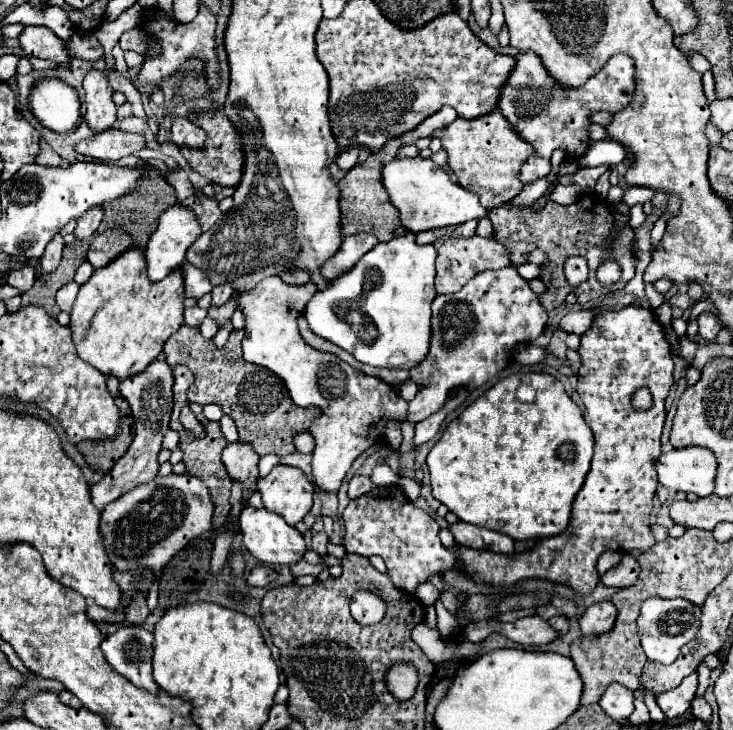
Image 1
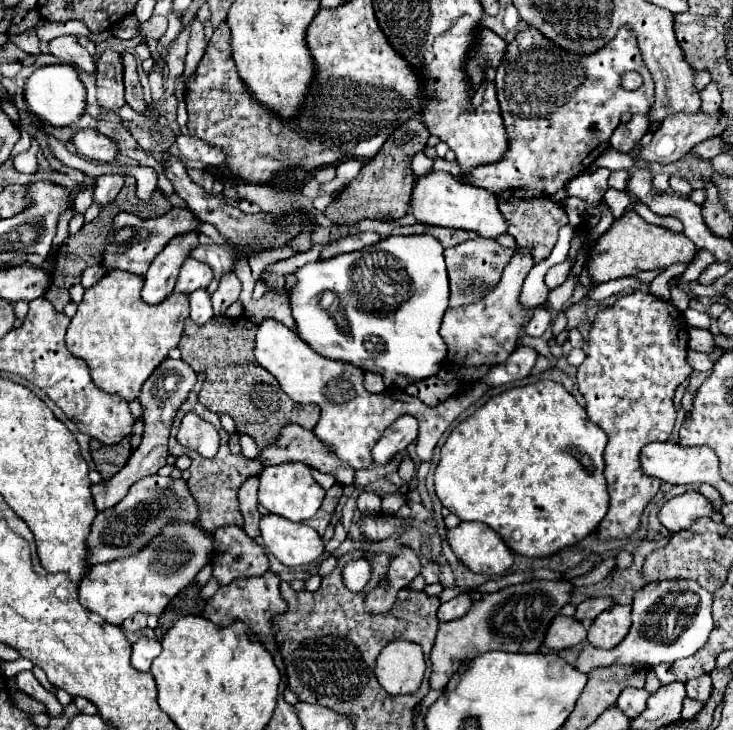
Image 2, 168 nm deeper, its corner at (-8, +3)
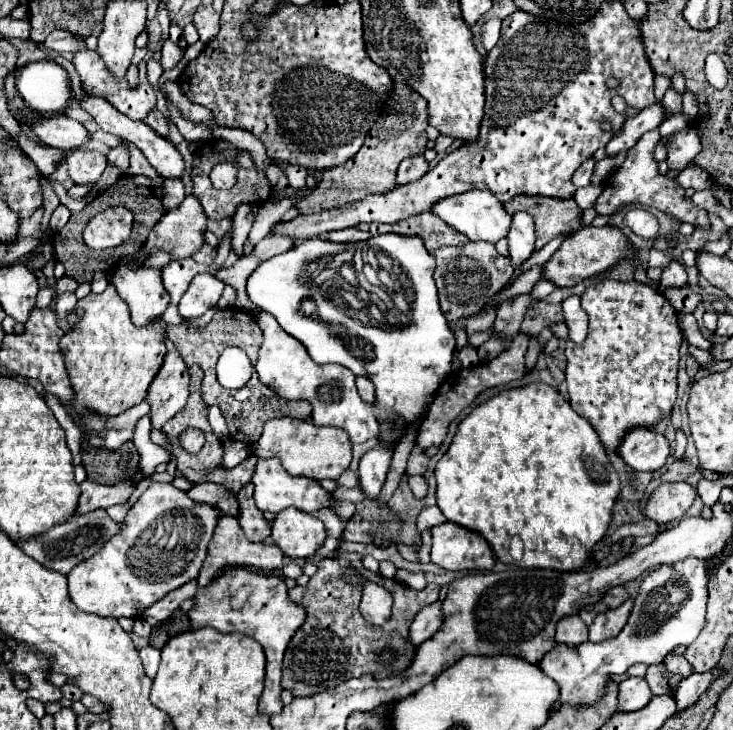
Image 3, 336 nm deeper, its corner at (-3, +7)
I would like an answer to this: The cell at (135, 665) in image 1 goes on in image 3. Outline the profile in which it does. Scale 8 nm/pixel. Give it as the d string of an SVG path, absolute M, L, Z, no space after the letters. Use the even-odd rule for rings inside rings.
M147 646L147 648L139 650L139 656L141 656L141 660L143 660L143 670L145 670L145 674L147 674L149 678L155 678L157 666L159 666L159 660L161 660L159 650L153 648L153 646Z

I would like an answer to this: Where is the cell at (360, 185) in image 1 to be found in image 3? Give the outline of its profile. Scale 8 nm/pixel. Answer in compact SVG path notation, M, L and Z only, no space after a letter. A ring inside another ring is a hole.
M393 80L393 90L387 98L385 114L387 116L379 116L375 126L371 126L371 130L367 132L367 138L365 138L359 154L355 154L355 158L349 158L349 162L345 162L343 166L323 170L321 182L317 184L317 188L309 194L303 194L295 202L295 208L299 208L299 214L331 210L331 208L355 202L355 200L363 200L369 194L389 192L397 186L395 172L397 172L399 162L405 160L407 156L417 156L417 154L425 152L425 144L427 144L425 128L429 124L427 100L421 94L417 94L415 90L411 90L405 82Z

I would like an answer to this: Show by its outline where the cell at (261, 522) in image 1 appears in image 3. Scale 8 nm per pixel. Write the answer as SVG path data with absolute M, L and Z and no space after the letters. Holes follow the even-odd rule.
M287 508L273 520L271 538L283 550L283 554L293 560L303 560L323 546L327 534L319 518L295 508Z

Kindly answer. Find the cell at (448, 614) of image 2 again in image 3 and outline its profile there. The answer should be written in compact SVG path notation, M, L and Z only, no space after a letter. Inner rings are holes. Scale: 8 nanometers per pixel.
M441 602L429 604L423 610L419 610L419 614L415 616L411 628L409 628L409 640L411 644L419 646L421 642L425 642L431 634L435 634L441 626Z

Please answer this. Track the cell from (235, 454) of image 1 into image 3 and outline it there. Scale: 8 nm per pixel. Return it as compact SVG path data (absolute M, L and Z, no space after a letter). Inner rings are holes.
M247 484L239 490L237 494L239 504L241 504L241 516L239 516L239 524L245 532L245 536L251 542L263 542L265 538L271 536L271 524L263 518L263 512L255 506L253 500L253 486Z

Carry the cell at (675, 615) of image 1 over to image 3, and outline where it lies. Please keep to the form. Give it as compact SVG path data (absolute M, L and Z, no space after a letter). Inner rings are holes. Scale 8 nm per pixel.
M685 558L673 566L661 566L659 570L661 582L651 582L651 574L643 580L635 606L631 610L627 626L621 630L617 638L607 642L583 642L579 646L557 644L543 660L537 664L549 678L555 680L559 686L559 702L551 708L551 714L567 704L573 708L585 708L597 704L609 682L611 676L625 674L633 664L657 664L675 650L679 644L693 644L705 624L705 604L707 604L707 570L705 560L701 558ZM653 584L661 584L653 594Z

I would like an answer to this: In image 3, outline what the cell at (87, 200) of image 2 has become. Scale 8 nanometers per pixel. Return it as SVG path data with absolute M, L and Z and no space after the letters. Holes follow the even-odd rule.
M73 150L67 154L67 166L69 166L69 176L75 180L75 184L87 184L87 182L97 182L99 176L103 174L107 166L107 158L101 152L93 150Z

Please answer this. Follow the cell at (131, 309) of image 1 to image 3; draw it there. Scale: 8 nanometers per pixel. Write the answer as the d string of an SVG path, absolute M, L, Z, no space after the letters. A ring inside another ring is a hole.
M113 284L103 294L89 294L77 302L83 308L83 318L75 328L59 340L65 368L71 380L73 398L67 410L73 422L79 422L81 414L99 412L99 416L119 416L123 410L145 400L149 384L157 376L167 348L163 344L163 322L157 320L149 326L133 326L127 310L127 302L119 298Z

